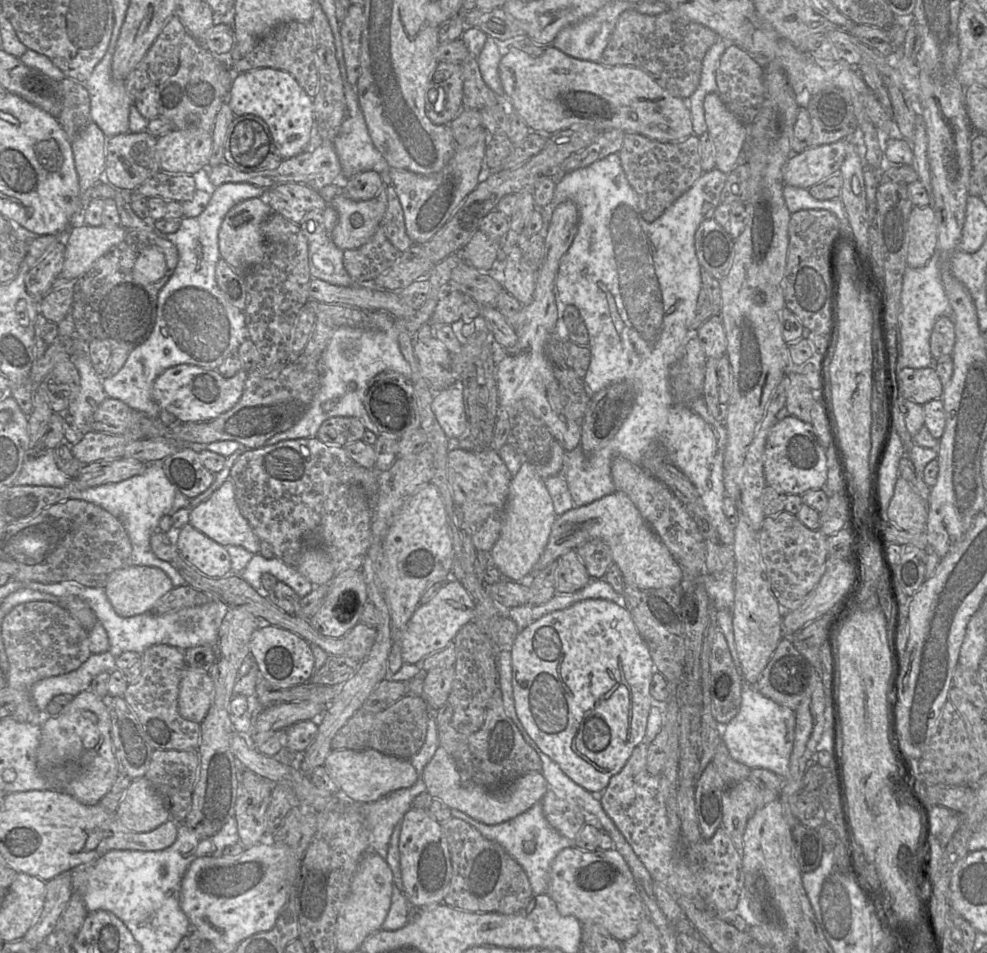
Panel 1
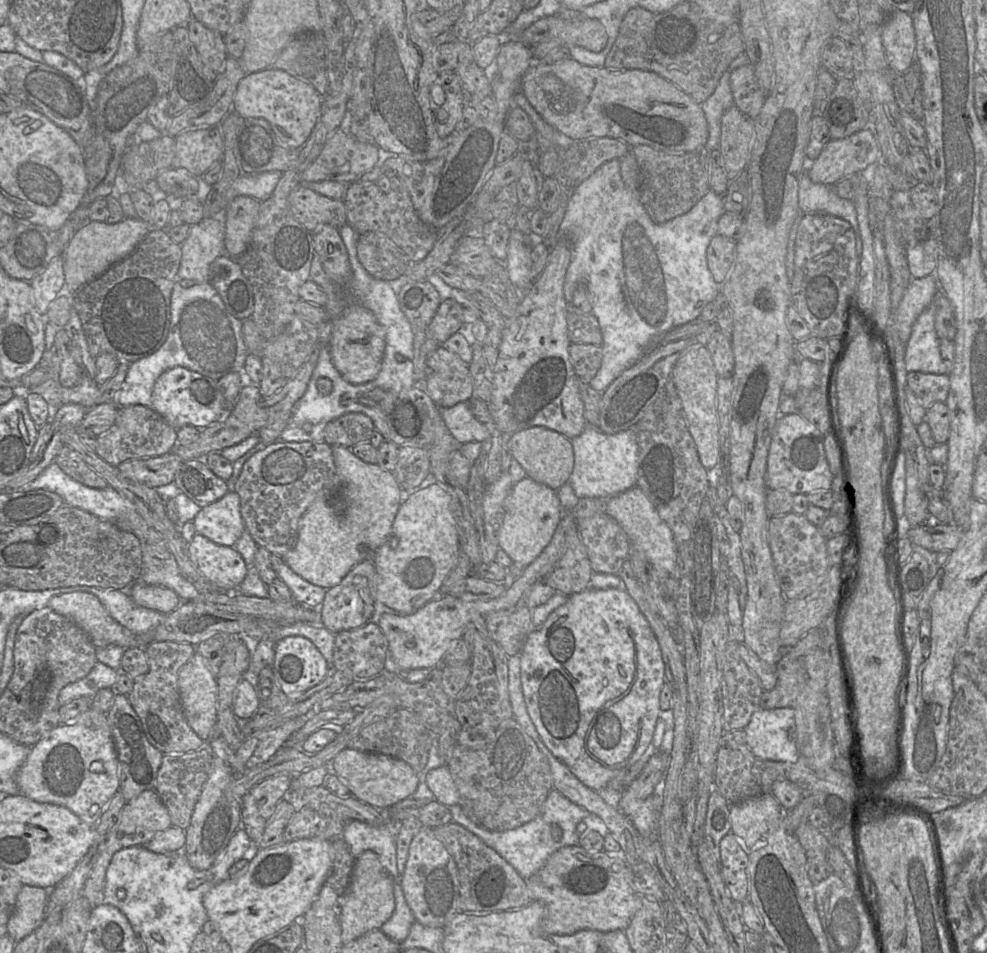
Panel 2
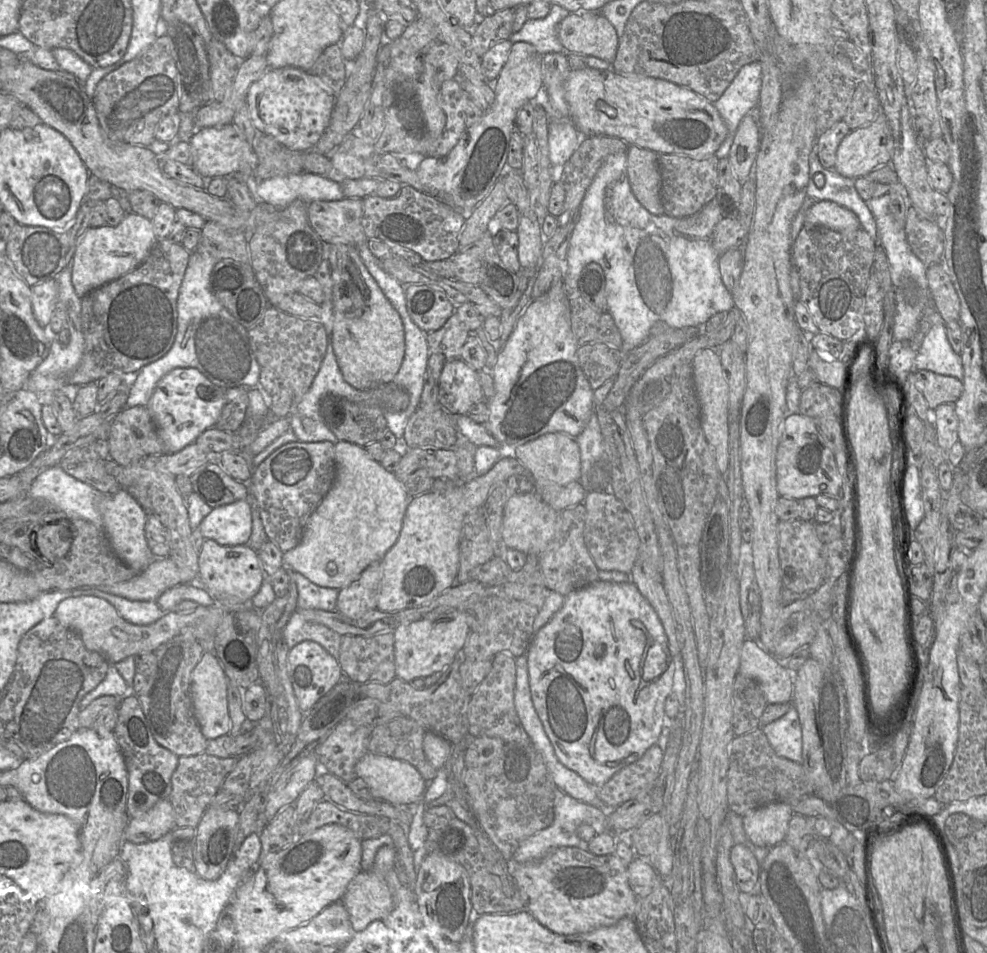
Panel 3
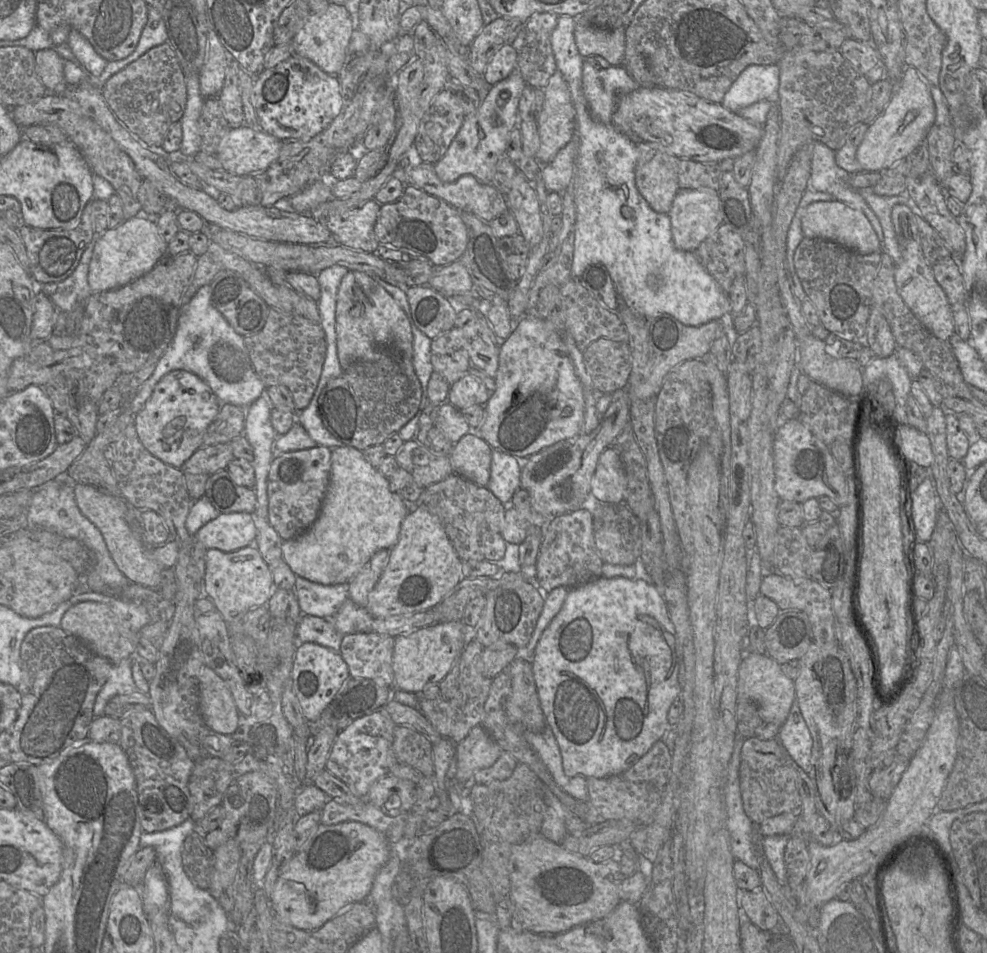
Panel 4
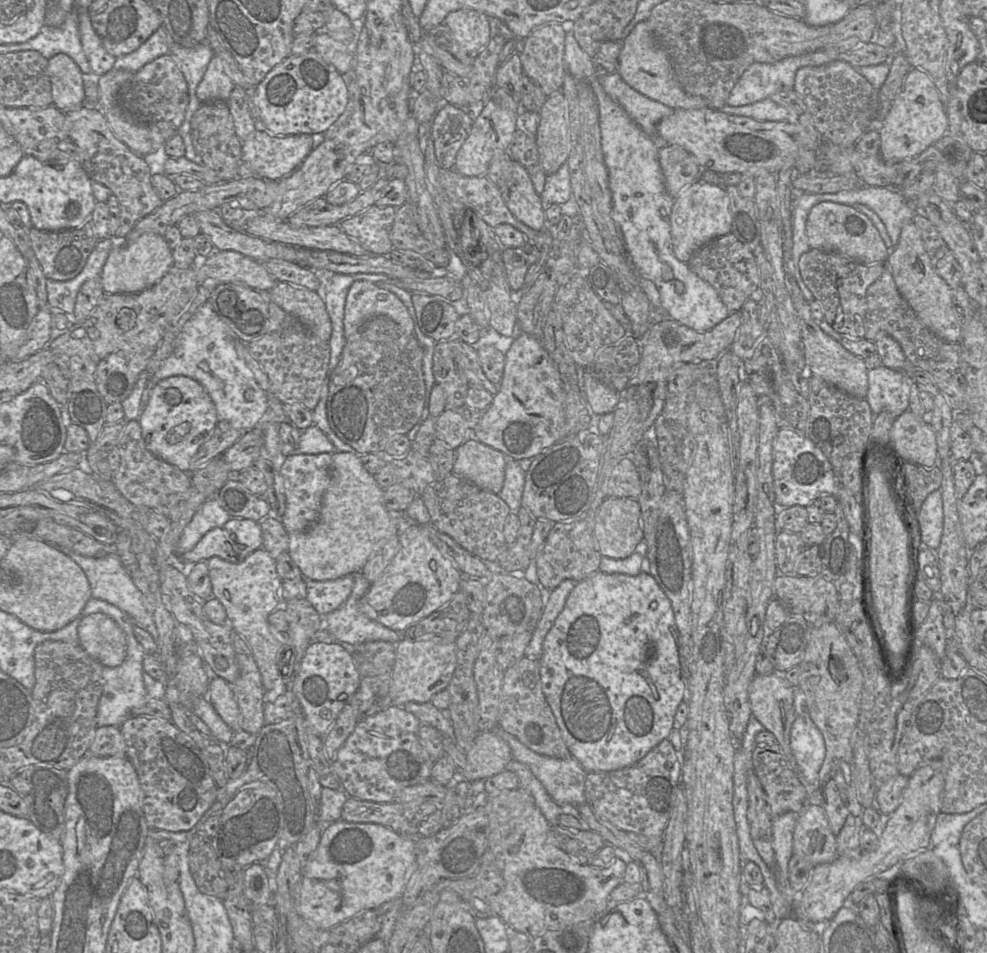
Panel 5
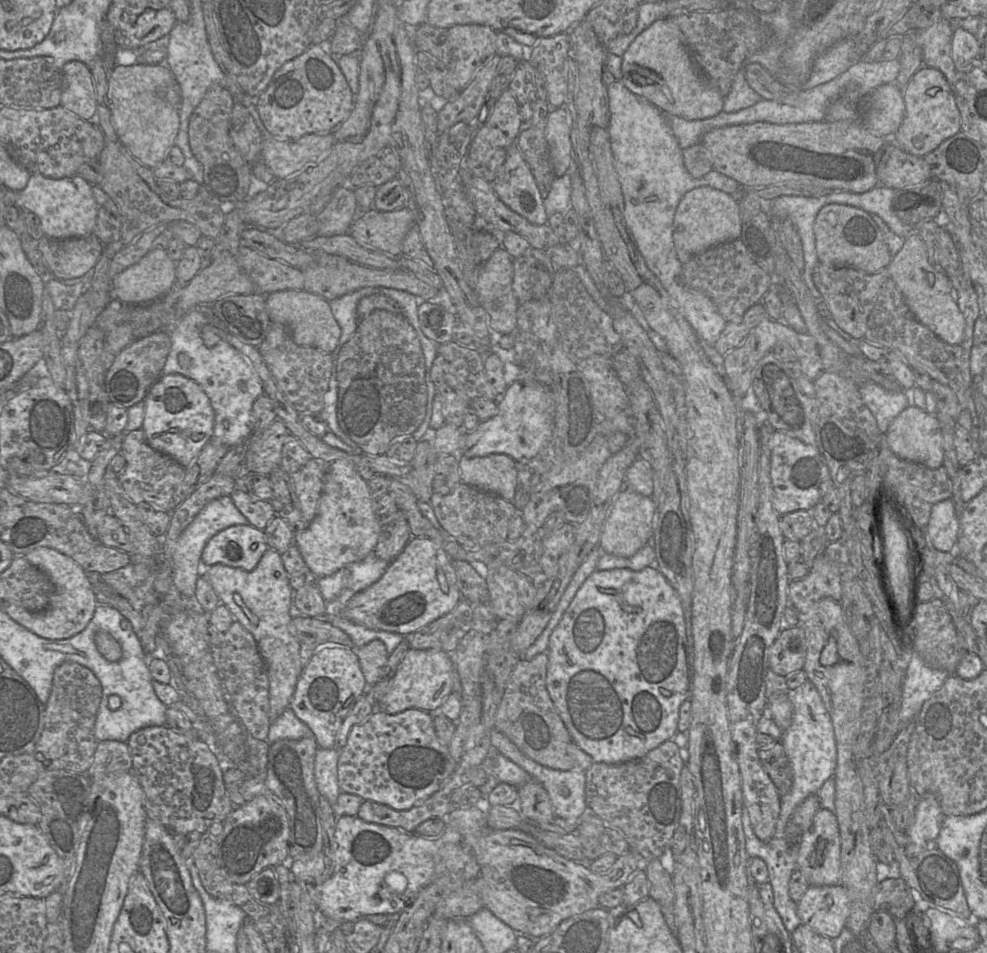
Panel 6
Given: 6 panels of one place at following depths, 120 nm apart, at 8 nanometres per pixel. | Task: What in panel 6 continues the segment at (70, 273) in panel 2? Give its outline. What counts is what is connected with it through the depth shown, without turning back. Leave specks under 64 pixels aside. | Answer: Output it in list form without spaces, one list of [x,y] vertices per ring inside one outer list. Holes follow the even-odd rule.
[[[164,249],[148,252],[111,281],[112,298],[131,304],[155,301],[176,284],[176,262]]]

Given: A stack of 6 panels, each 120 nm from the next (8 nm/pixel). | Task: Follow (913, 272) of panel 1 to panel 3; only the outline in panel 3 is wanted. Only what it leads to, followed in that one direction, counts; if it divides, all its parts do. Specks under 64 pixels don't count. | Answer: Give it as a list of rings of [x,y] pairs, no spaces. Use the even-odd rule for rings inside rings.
[[[940,316],[917,343],[914,369],[963,379],[961,355],[953,351],[947,339],[946,325]]]

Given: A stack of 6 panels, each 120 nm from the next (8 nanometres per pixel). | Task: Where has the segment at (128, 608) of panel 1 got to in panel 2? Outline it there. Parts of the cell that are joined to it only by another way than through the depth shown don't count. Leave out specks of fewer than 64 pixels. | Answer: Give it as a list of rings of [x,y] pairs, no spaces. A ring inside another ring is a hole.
[[[140,581],[132,584],[128,592],[138,606],[155,610],[164,615],[177,609],[182,603],[173,590],[163,586],[146,585]]]

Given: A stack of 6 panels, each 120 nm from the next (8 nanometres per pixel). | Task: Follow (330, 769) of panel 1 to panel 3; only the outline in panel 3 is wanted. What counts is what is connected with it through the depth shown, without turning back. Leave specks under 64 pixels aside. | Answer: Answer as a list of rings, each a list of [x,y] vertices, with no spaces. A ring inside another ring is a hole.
[[[366,753],[355,765],[355,773],[368,785],[374,799],[392,805],[411,804],[423,799],[425,781],[417,769],[406,761]]]

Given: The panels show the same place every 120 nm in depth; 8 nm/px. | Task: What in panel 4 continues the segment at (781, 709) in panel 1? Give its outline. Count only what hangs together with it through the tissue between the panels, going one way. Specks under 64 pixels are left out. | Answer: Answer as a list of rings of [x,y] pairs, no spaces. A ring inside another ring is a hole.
[[[796,698],[792,703],[786,721],[780,727],[777,740],[796,764],[808,773],[810,770],[813,739]]]

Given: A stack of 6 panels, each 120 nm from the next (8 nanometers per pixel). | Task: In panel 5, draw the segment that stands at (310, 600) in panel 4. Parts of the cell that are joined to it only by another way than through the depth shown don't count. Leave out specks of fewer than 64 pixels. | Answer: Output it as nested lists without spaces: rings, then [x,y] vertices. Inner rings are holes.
[[[348,574],[334,580],[313,581],[305,579],[306,599],[322,616],[333,612],[343,605],[351,594],[354,574]]]

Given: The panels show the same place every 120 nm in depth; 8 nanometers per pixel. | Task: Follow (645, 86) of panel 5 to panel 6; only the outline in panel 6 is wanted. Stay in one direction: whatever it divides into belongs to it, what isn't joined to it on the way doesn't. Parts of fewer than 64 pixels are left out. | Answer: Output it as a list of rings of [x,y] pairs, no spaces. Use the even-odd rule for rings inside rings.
[[[672,18],[658,19],[642,31],[622,56],[620,81],[663,113],[702,120],[723,111],[725,98],[696,68],[683,35]]]

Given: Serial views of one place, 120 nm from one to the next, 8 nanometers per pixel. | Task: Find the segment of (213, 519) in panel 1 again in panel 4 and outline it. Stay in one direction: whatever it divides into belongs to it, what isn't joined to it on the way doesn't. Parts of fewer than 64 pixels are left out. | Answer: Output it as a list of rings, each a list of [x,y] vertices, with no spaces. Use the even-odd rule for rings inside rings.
[[[249,513],[220,514],[202,526],[194,540],[208,549],[233,552],[252,546],[257,536],[253,515]]]

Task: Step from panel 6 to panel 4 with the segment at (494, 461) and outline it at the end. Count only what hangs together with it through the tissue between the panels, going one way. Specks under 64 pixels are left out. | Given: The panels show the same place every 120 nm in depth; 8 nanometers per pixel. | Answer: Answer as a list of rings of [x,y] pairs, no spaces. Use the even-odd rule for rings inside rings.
[[[466,434],[454,444],[450,454],[453,473],[486,487],[490,480],[492,450],[481,436]]]

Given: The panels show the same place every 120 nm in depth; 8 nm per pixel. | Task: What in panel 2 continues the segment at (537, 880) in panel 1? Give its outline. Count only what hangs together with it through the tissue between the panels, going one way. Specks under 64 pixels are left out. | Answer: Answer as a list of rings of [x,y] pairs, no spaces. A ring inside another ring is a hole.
[[[556,789],[550,791],[540,814],[535,819],[511,830],[493,831],[479,826],[467,816],[459,804],[448,806],[448,808],[453,822],[460,824],[495,850],[524,880],[537,873],[558,849],[578,845],[579,837],[576,834],[576,827],[591,814],[585,808],[567,799]]]

